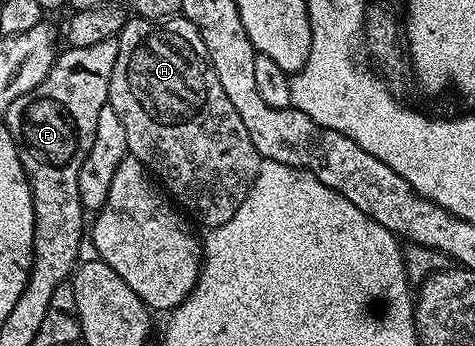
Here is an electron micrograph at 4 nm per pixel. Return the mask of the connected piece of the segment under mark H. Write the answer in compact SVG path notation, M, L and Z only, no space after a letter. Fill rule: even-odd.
M134 16L123 26L117 39L118 55L116 56L116 68L112 68L108 105L116 112L116 116L120 116L120 124L124 124L124 136L126 137L126 149L129 157L140 160L147 171L161 183L165 193L191 219L194 217L200 225L206 226L205 228L213 228L232 220L232 212L236 212L236 208L240 208L244 196L248 196L264 159L256 152L256 144L252 144L252 140L248 136L248 128L244 128L244 120L240 120L240 112L236 112L232 100L228 100L228 95L224 93L224 88L220 84L220 76L216 76L216 68L212 68L208 48L204 48L204 40L200 40L197 28L188 19L181 16L158 21Z

